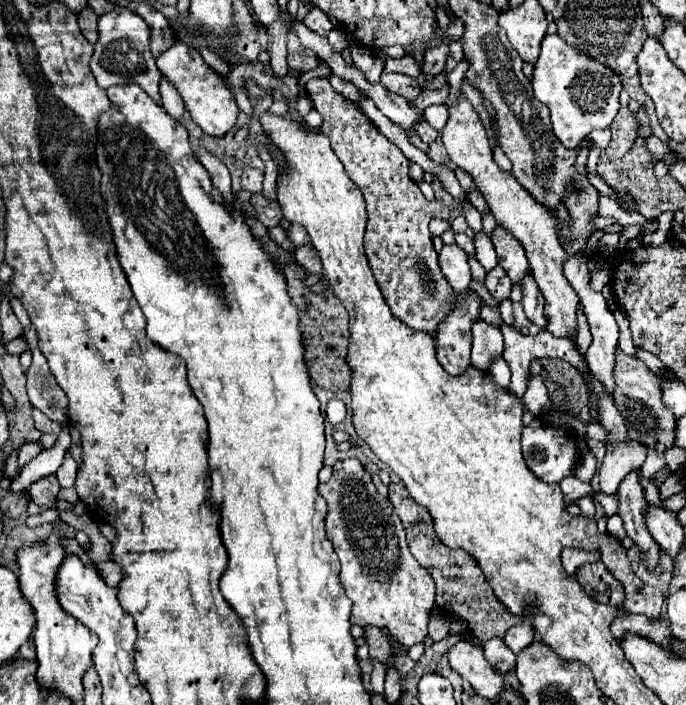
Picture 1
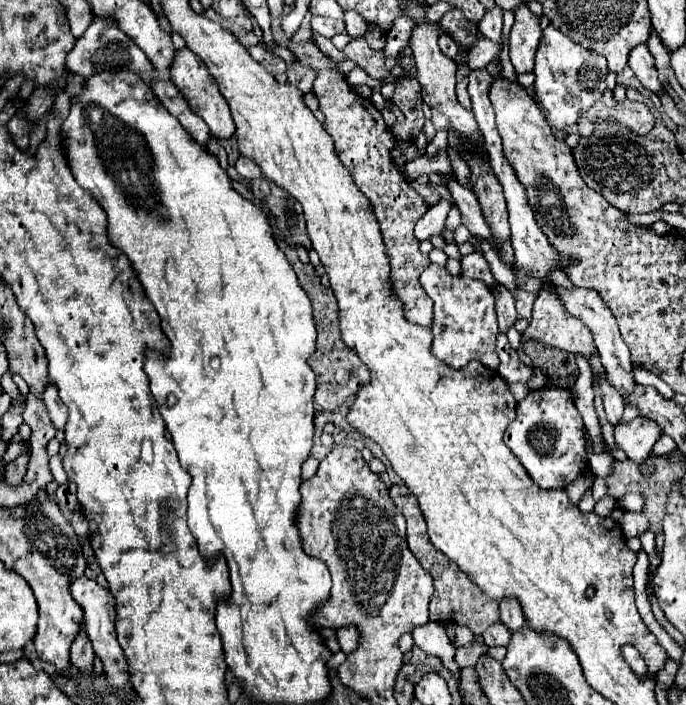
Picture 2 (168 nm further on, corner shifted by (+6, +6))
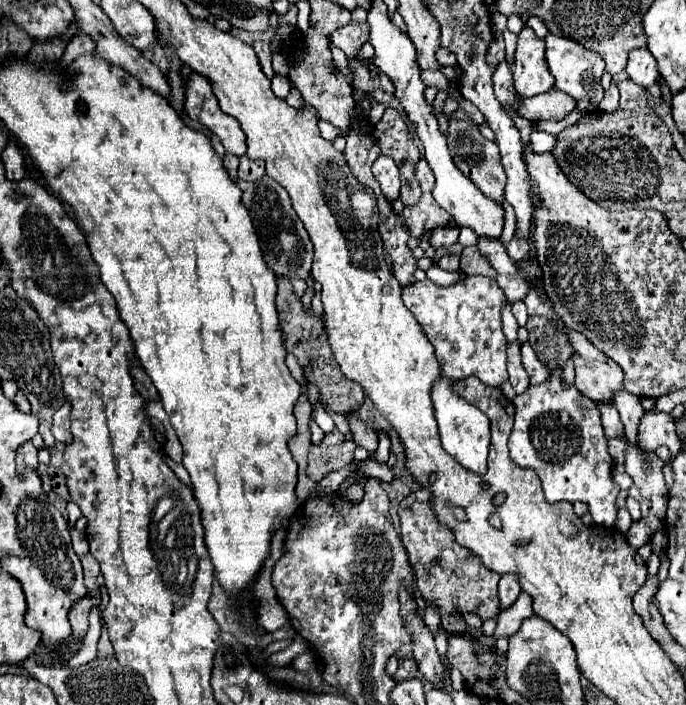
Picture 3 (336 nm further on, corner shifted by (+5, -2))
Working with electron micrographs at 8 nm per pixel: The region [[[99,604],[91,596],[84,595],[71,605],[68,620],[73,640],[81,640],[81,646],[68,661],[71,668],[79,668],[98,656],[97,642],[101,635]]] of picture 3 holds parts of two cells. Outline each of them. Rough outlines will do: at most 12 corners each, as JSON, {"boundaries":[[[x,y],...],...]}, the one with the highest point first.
{"boundaries":[[[84,595],[71,605],[73,640],[89,630],[89,610],[96,600]],[[99,604],[89,610],[89,630],[68,661],[79,668],[98,656],[101,635]]]}

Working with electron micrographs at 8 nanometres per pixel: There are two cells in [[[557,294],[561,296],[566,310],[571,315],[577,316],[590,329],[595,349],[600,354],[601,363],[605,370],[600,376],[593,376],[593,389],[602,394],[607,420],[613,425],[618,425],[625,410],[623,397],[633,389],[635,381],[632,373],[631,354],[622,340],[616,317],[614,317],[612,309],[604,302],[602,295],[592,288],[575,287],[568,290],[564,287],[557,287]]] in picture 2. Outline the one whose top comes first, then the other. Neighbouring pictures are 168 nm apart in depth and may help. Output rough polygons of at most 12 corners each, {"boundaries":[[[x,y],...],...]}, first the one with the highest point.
{"boundaries":[[[557,287],[590,329],[608,381],[633,389],[633,363],[612,309],[592,288]],[[606,372],[593,376],[602,394],[607,420],[618,425],[625,410],[623,396]]]}

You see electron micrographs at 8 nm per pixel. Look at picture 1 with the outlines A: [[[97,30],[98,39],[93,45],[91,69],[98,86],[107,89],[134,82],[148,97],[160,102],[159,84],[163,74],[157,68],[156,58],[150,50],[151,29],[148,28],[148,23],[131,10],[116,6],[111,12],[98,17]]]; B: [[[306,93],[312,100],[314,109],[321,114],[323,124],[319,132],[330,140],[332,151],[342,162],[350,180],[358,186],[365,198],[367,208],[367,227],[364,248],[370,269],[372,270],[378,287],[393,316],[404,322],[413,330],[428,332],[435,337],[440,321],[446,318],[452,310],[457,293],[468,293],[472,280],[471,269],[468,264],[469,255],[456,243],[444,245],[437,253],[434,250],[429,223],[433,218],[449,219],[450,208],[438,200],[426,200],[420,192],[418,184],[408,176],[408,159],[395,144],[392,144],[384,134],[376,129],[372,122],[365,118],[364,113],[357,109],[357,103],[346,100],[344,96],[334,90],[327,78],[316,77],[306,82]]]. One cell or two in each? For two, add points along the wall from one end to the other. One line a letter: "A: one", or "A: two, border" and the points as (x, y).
A: one
B: two, border (438, 253), (437, 264), (439, 269), (456, 291)

